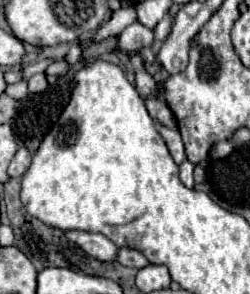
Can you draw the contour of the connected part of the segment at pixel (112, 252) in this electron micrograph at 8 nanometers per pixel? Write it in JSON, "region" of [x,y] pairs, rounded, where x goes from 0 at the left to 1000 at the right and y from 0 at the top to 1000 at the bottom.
{"region":[[[264,786],[264,806],[328,840],[360,874],[392,888],[456,888],[472,867],[472,840],[416,806],[408,793],[352,793],[352,786]]]}

